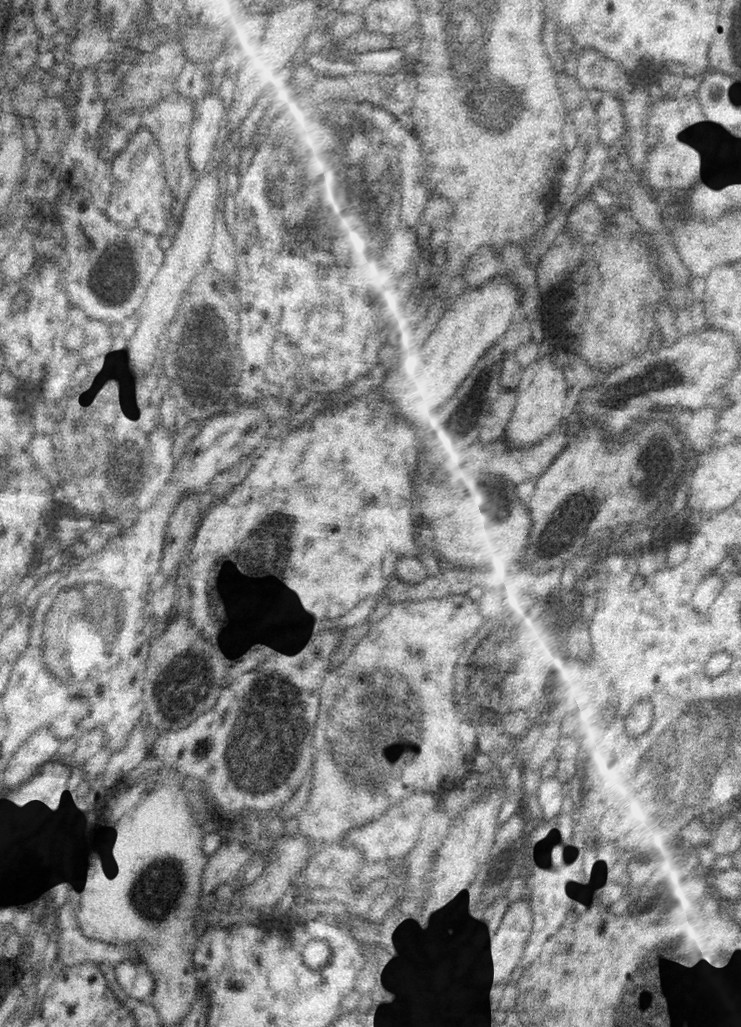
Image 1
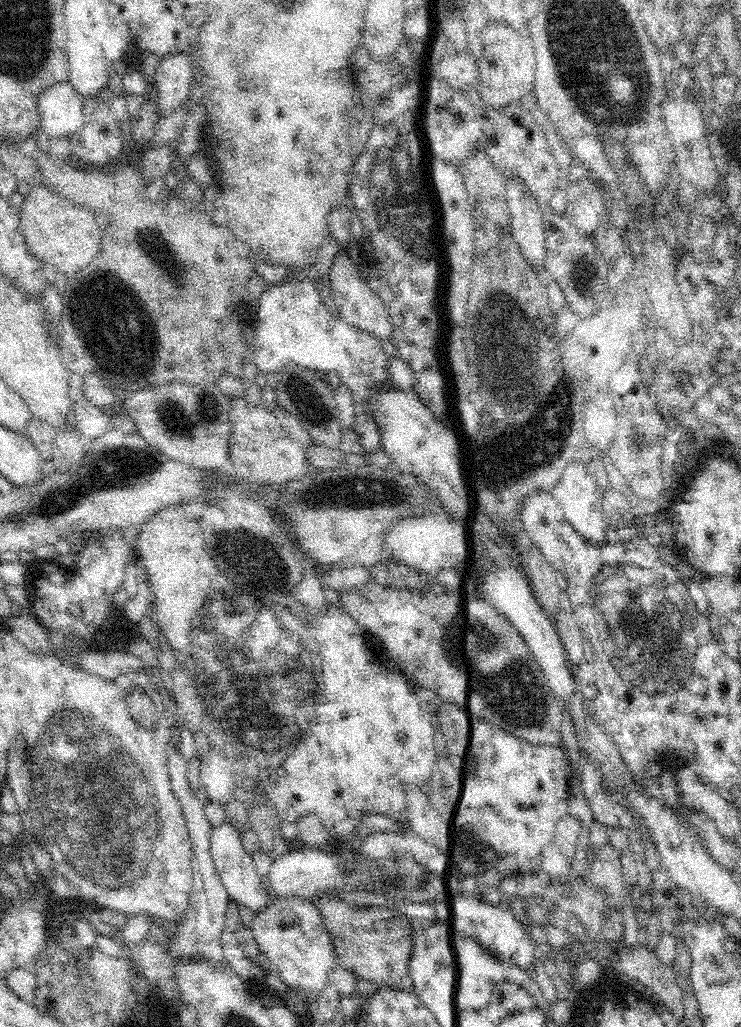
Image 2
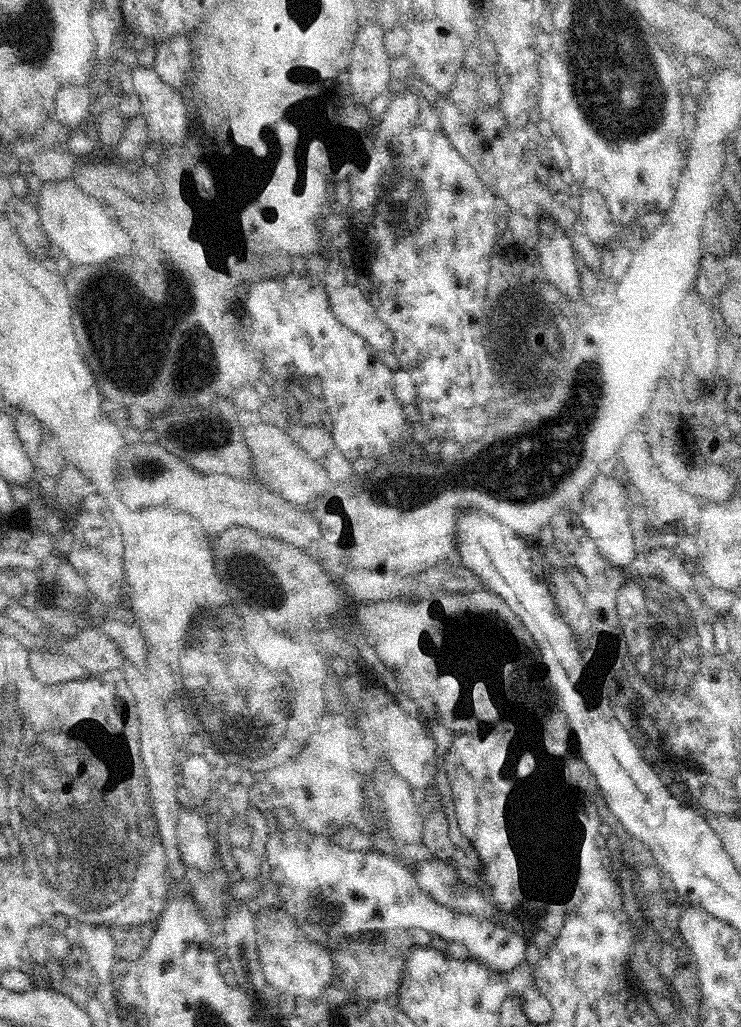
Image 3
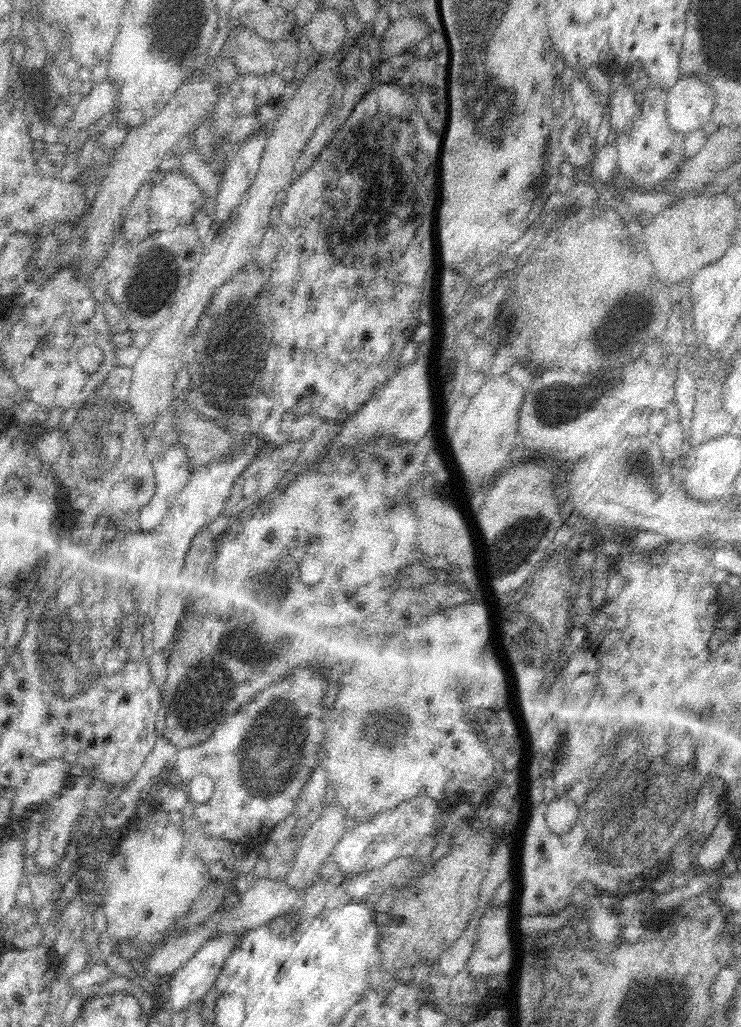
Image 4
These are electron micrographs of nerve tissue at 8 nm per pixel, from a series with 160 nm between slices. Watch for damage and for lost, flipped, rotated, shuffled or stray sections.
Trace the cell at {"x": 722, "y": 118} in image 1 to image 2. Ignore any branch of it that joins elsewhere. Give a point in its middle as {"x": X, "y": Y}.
{"x": 61, "y": 107}

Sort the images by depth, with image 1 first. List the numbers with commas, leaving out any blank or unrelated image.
1, 4, 2, 3

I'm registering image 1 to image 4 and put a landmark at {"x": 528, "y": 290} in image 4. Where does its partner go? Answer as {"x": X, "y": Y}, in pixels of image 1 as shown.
{"x": 549, "y": 292}

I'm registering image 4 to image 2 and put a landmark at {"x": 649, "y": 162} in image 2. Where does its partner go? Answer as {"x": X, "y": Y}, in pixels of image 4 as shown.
{"x": 100, "y": 170}

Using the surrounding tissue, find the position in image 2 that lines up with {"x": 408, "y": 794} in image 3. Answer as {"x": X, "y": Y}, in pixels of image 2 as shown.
{"x": 425, "y": 787}

